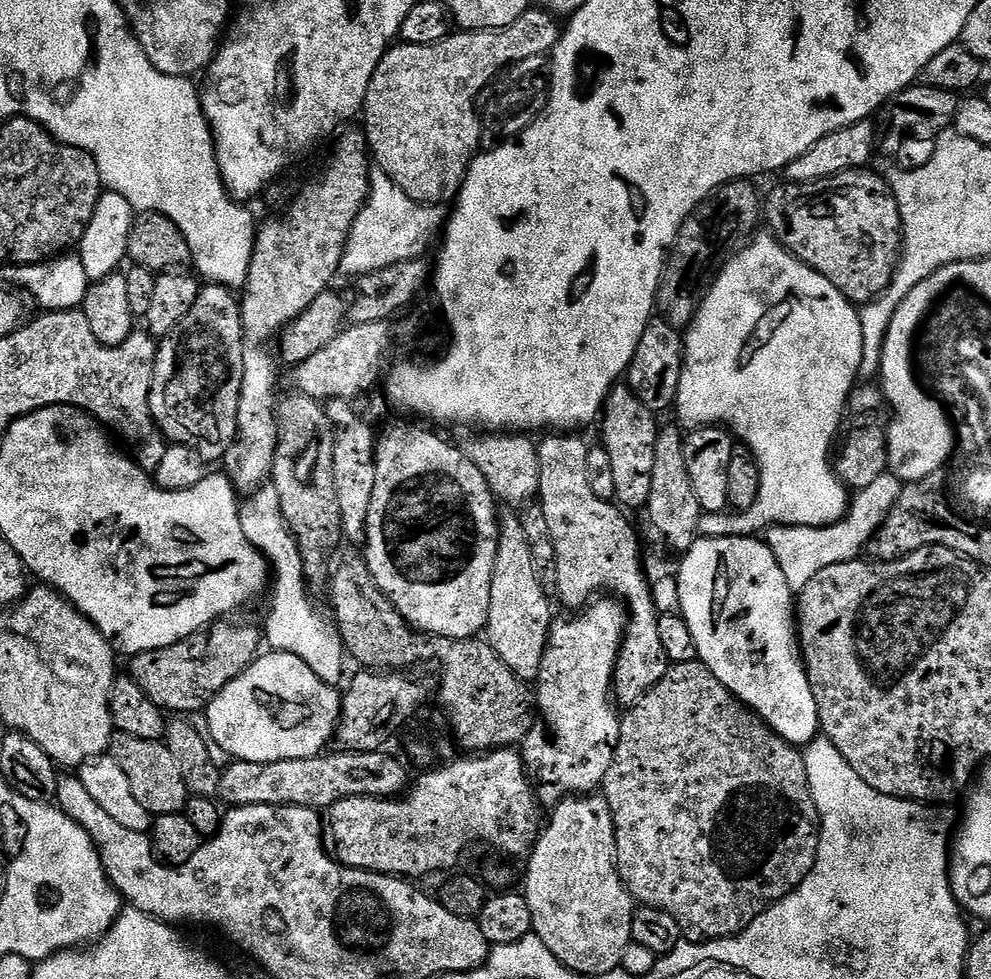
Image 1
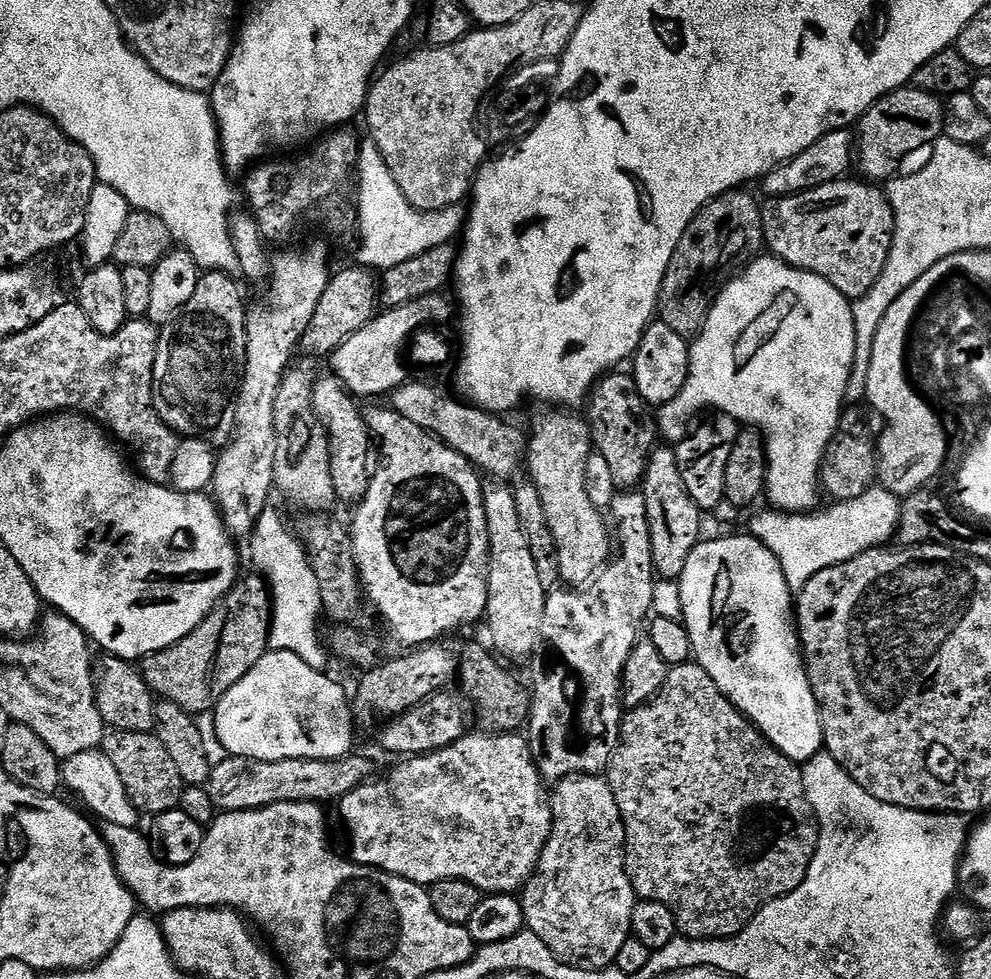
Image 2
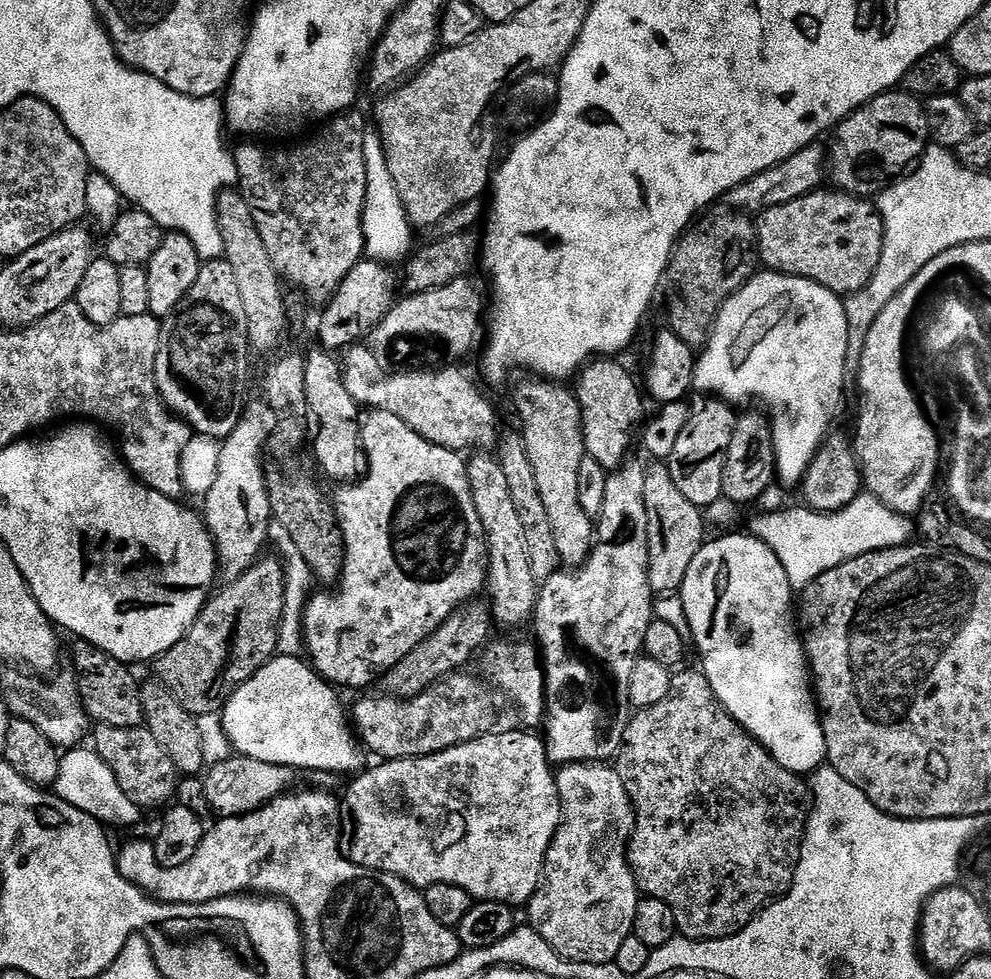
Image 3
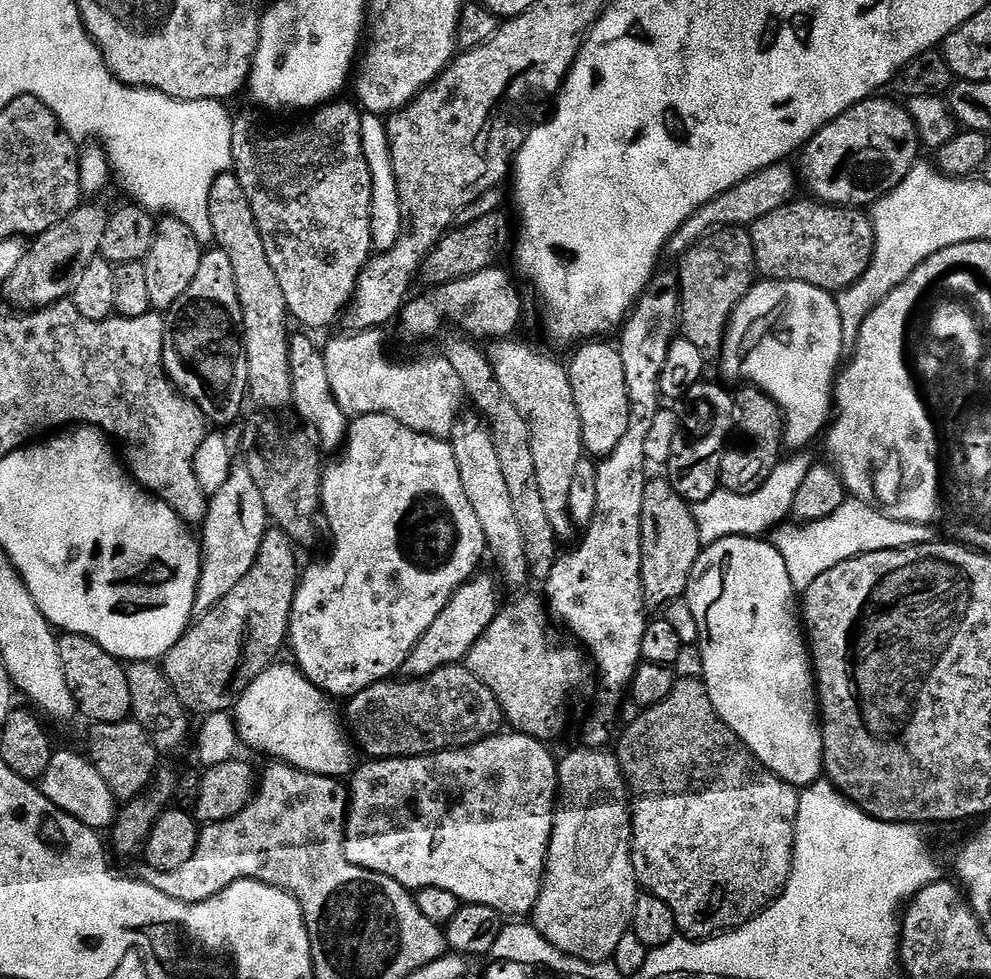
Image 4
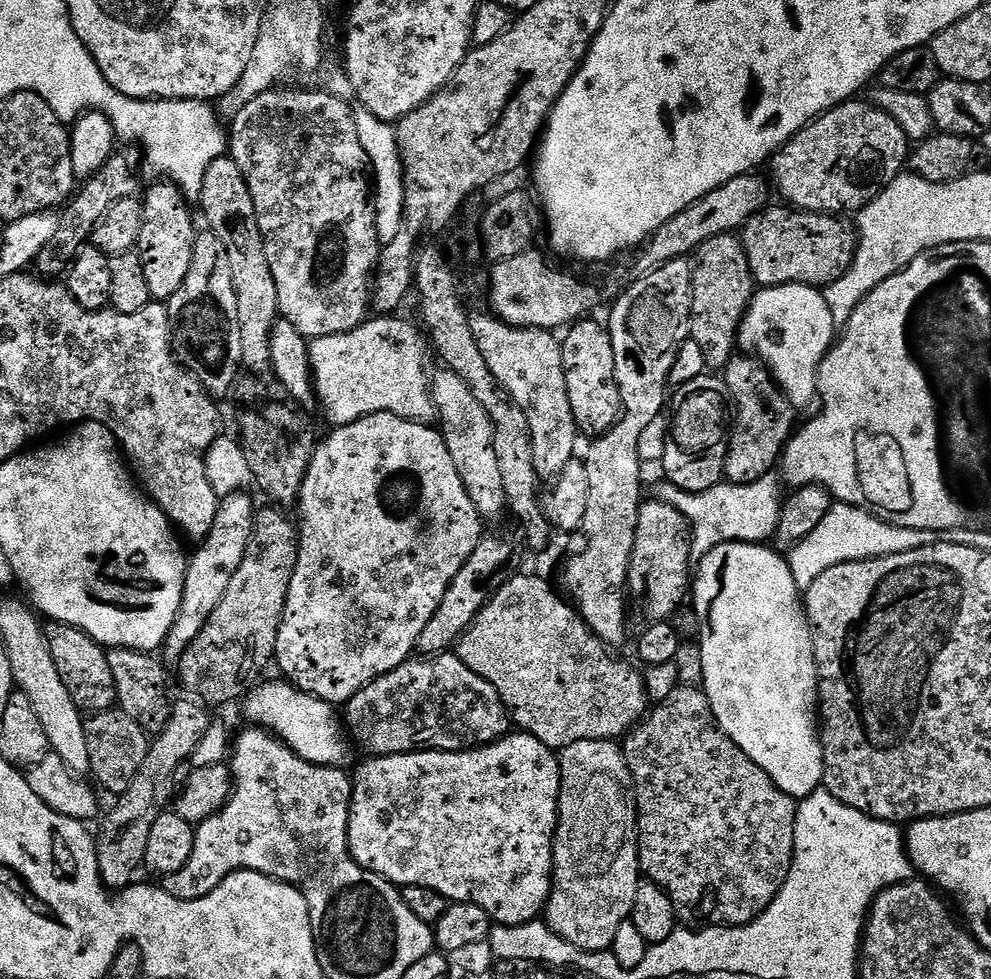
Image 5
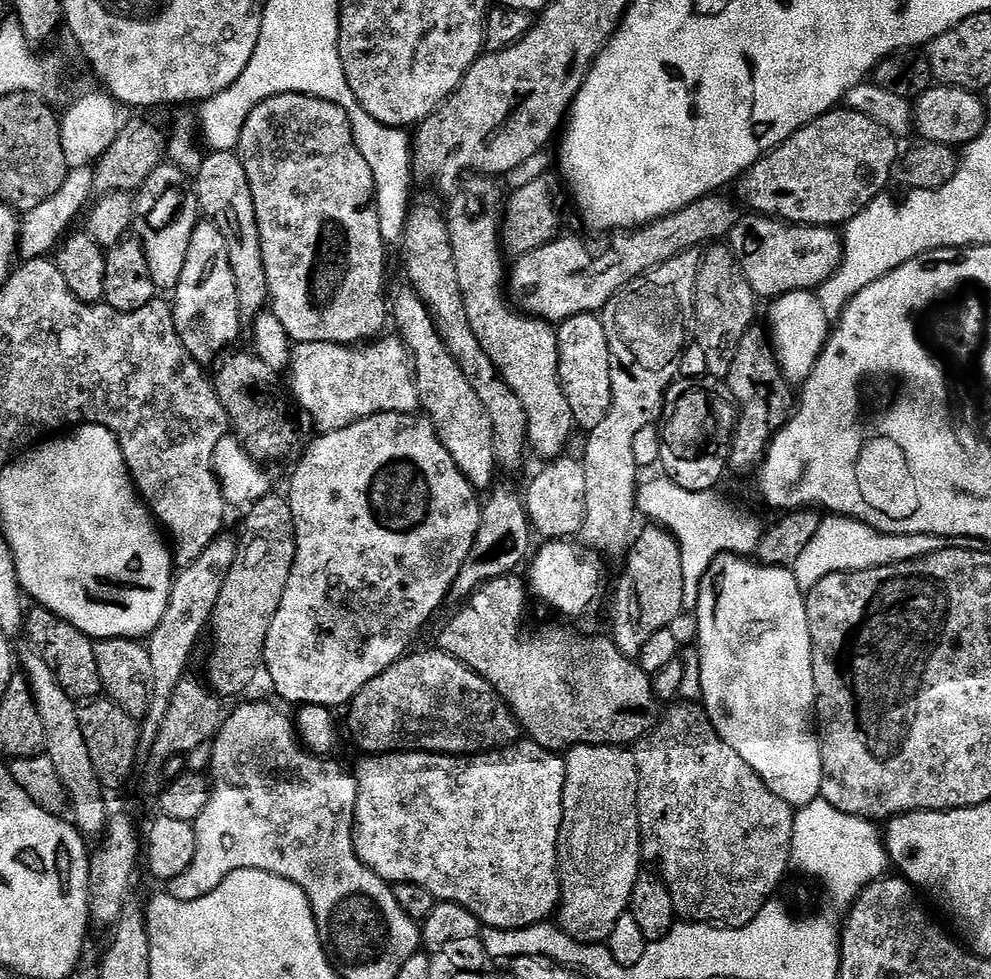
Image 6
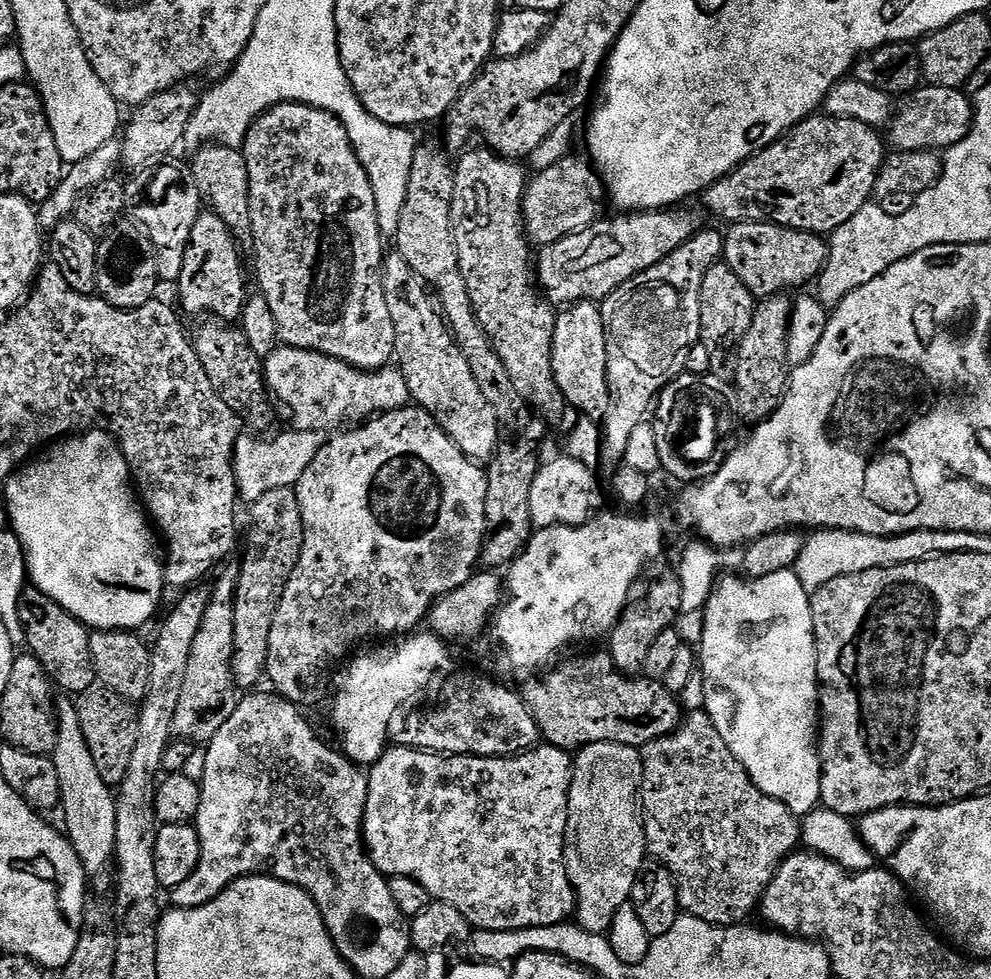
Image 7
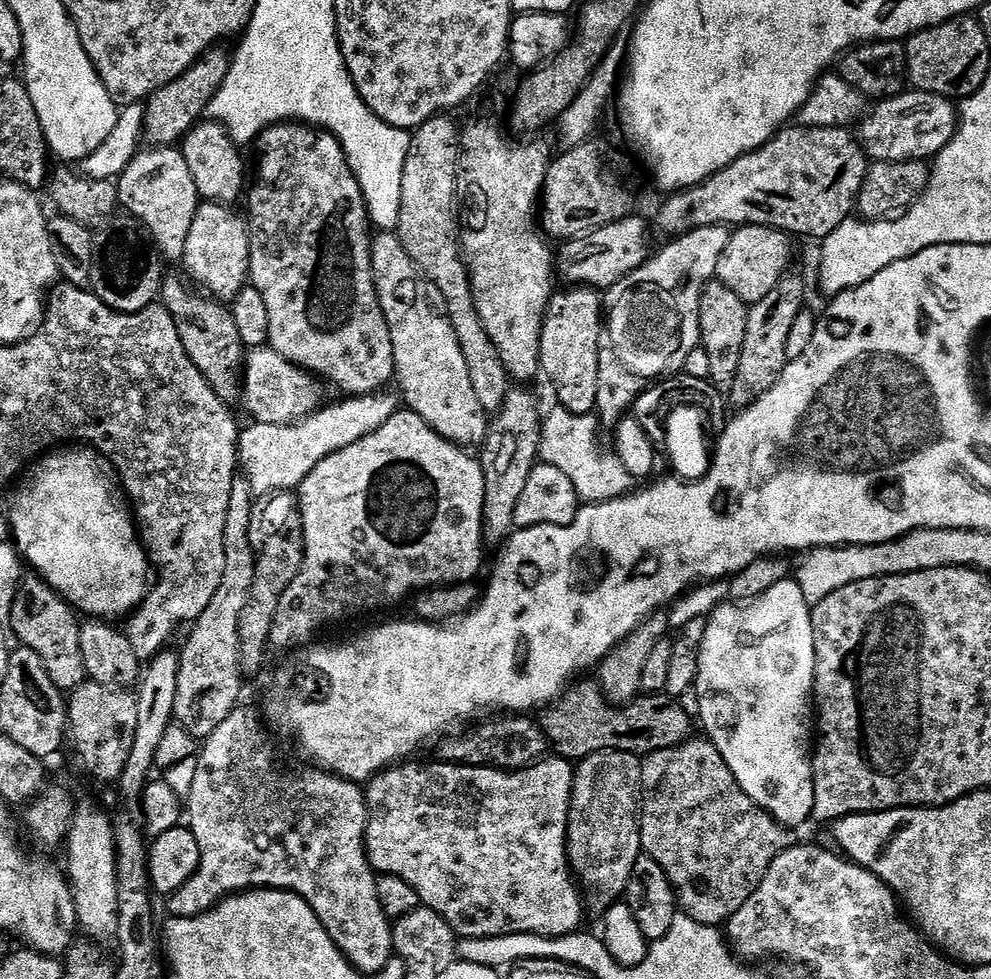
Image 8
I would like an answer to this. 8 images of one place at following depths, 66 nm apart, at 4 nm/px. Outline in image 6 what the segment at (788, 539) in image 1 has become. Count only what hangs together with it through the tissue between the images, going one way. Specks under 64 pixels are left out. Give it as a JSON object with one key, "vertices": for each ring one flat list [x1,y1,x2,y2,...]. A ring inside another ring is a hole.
{"vertices":[[828,514,823,517,818,526,818,534,810,538,806,550,798,554,796,563,790,570,796,575,798,586,802,589,813,588,830,574,839,572,861,572,878,566,890,566,898,562,906,562,914,558,929,556,949,547,967,548,970,541,966,536,927,536,926,534,890,534,874,530,869,524,860,520,852,520,848,516]]}

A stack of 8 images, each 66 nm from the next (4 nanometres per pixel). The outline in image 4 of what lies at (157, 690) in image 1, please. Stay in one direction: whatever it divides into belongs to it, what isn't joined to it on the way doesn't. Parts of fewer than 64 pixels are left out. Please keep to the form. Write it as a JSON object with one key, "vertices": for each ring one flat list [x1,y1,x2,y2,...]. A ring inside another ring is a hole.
{"vertices":[[269,527,262,538,262,546,250,574,222,598,208,612,203,613,185,632,184,637,162,658,164,677,174,686,174,694,183,702,189,713,209,714,235,709,237,700,254,678,277,663,280,647,285,647,288,638,288,623,297,583,302,575,301,565,296,565,297,545,293,544,280,528]]}

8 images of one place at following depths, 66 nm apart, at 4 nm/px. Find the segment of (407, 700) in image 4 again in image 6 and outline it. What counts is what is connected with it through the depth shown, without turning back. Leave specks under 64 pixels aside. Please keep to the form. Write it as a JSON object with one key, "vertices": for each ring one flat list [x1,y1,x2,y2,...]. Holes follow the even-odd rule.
{"vertices":[[409,651,374,682,370,682,352,699,348,712,348,732,364,754,385,752,435,752,441,756,474,756,507,748,521,739,522,729,510,706,474,670,450,654]]}

